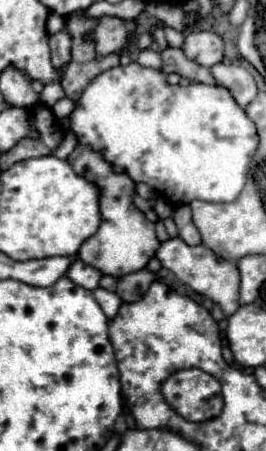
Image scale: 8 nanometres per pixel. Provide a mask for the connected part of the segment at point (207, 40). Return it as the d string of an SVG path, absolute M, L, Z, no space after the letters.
M185 29L183 53L203 67L213 67L223 59L223 39L211 31Z

